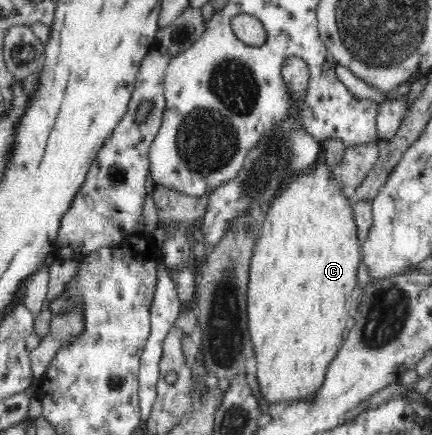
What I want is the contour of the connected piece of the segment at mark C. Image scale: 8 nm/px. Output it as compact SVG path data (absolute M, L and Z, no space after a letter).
M324 160L319 161L318 166L313 170L308 170L306 174L299 175L293 183L290 183L278 197L275 203L267 210L266 218L261 225L261 235L256 239L250 268L248 273L247 291L247 325L249 335L254 349L254 356L257 359L257 383L261 385L261 397L263 401L269 401L269 405L279 403L279 401L311 401L317 397L323 381L325 381L327 367L334 358L334 355L342 346L343 333L349 327L354 295L358 289L357 267L361 259L360 243L358 240L357 226L353 216L353 204L350 203L347 191L340 182L338 176L331 176L327 164Z

